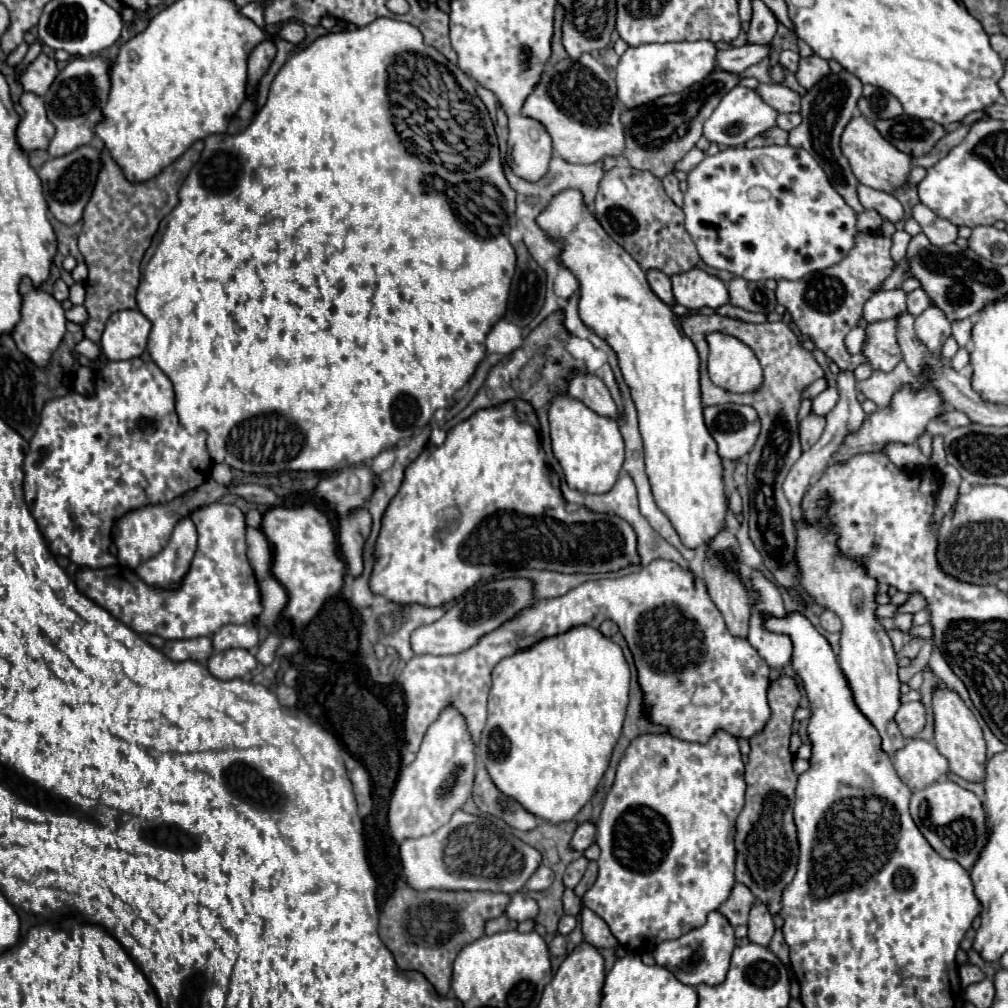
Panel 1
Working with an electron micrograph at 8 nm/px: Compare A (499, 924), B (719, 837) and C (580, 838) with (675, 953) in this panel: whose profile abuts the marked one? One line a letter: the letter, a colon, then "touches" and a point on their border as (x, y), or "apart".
A: apart
B: touches (689, 931)
C: apart

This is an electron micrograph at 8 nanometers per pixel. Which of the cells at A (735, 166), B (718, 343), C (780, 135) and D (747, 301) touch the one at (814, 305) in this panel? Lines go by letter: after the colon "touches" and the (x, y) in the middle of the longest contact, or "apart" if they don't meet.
A: touches (824, 268)
B: apart
C: apart
D: touches (775, 296)

